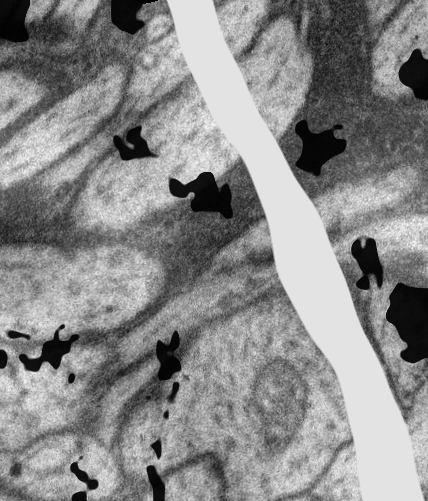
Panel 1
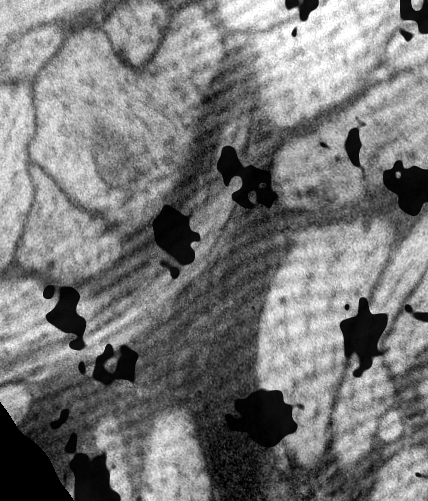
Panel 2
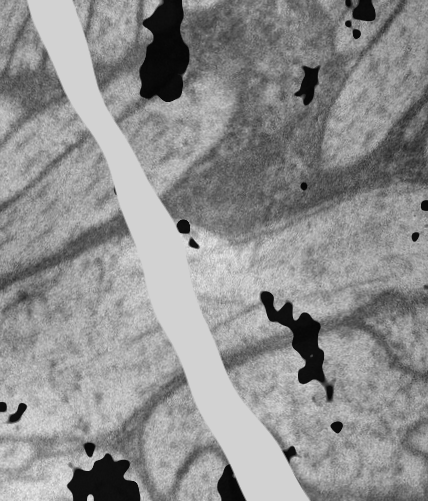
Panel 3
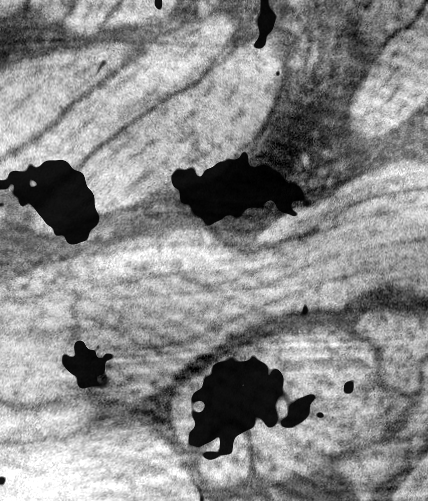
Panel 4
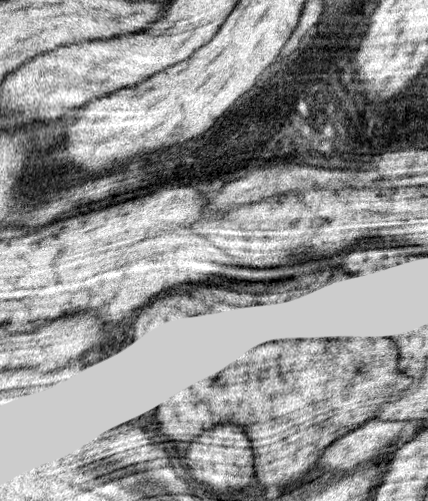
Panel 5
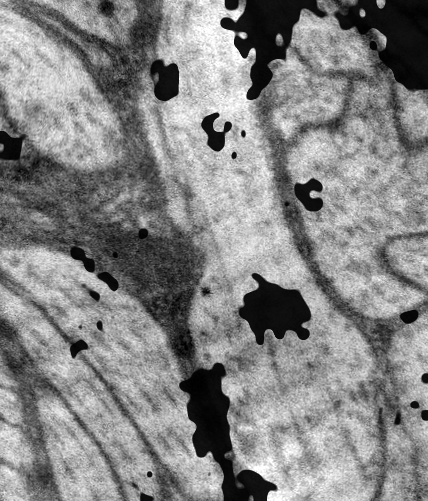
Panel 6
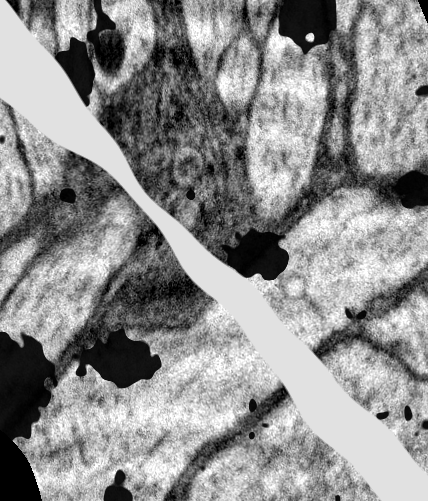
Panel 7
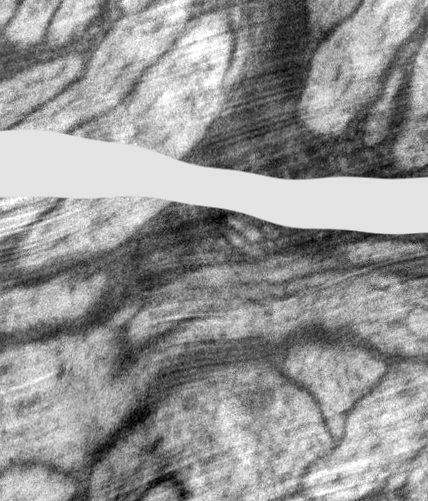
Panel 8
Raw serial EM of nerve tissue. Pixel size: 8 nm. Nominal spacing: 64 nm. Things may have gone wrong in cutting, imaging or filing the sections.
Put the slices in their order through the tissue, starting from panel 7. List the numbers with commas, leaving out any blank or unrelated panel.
7, 3, 6, 4, 5, 8, 2, 1

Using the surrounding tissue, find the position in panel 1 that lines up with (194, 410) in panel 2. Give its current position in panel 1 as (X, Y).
(358, 123)

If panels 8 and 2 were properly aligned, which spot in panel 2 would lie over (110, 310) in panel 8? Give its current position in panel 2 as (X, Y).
(268, 161)

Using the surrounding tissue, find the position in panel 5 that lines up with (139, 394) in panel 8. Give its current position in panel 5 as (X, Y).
(193, 263)

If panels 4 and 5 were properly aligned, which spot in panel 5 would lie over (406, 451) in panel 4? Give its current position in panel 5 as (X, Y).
(403, 429)

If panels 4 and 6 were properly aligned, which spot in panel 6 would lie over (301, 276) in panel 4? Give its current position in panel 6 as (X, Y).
(232, 191)

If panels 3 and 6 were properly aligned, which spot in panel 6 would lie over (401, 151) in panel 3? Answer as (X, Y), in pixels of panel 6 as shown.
(127, 78)

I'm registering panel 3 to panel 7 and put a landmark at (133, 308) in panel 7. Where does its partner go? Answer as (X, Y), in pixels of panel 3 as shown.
(195, 209)

